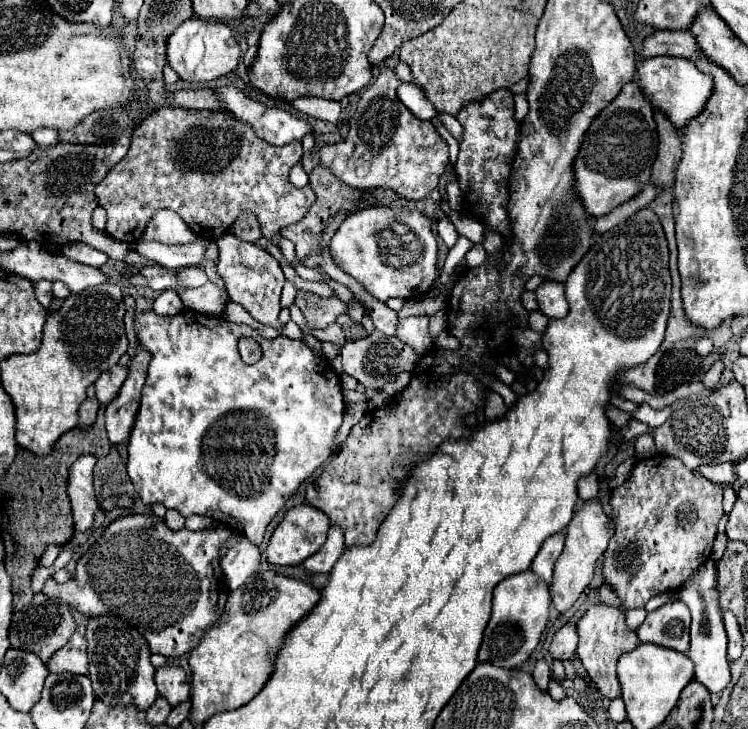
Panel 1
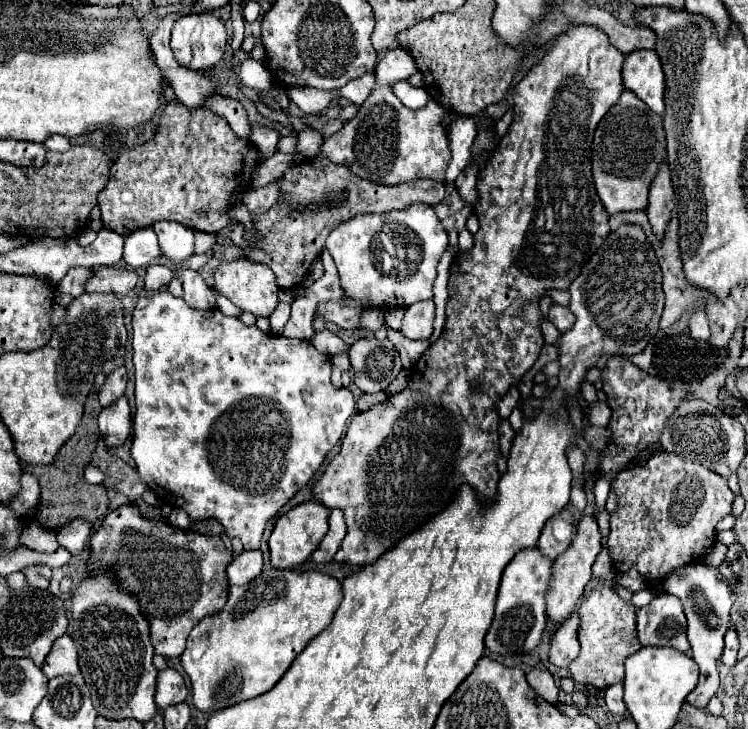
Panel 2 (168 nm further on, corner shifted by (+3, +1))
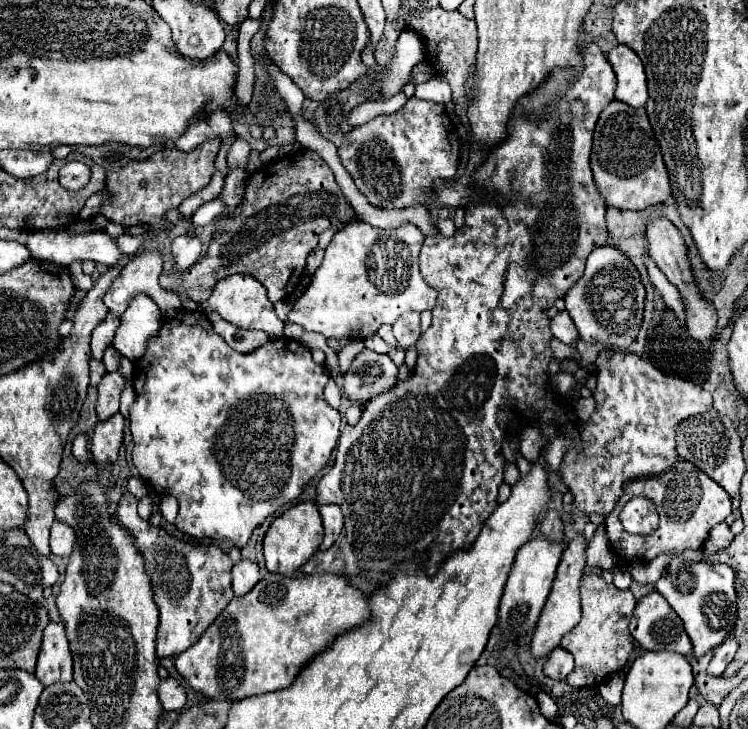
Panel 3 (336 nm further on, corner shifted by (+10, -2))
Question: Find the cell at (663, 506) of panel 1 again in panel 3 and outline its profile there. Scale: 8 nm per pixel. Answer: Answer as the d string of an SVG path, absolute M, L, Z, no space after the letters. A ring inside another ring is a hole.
M678 459L676 461L676 469L662 473L662 475L654 475L654 477L640 477L630 481L624 487L622 497L618 499L614 511L606 517L604 525L606 525L606 533L608 539L612 543L612 547L616 549L616 553L620 557L624 557L626 561L634 561L640 559L642 561L650 561L660 553L668 553L668 551L688 551L688 549L702 549L704 541L710 533L710 529L718 523L722 523L730 513L732 513L732 505L730 505L730 497L728 493L714 481L710 479L706 473L702 473L698 467L694 467L692 463ZM634 495L644 495L648 499L652 499L660 511L660 525L654 533L650 535L632 535L626 533L622 523L620 523L620 511L622 507L634 497Z

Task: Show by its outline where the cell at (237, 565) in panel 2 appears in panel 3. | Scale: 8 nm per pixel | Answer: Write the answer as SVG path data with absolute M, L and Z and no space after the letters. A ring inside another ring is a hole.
M242 559L240 563L234 565L234 569L232 569L232 587L234 587L236 597L246 595L258 581L260 581L260 569L254 561Z

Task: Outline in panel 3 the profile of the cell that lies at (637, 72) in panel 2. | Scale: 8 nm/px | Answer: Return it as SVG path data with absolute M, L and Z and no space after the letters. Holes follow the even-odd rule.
M616 45L608 51L606 59L618 81L614 99L628 103L630 107L644 107L648 101L648 87L640 57L630 47Z

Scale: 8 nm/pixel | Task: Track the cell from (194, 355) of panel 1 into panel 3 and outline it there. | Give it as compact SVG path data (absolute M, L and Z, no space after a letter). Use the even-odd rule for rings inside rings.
M202 311L192 313L192 323L182 317L164 321L160 333L148 341L146 355L134 363L136 401L132 405L130 431L132 431L132 443L134 443L132 461L134 461L134 467L138 469L138 473L142 475L142 479L146 479L158 495L172 495L178 499L180 511L178 511L178 517L174 523L178 527L178 531L182 531L190 537L198 537L198 539L202 539L202 537L228 539L238 549L242 549L248 543L252 531L258 525L262 525L266 517L270 517L282 505L294 501L302 493L302 489L310 483L310 479L326 467L326 463L330 461L332 449L336 447L338 437L340 437L340 413L324 401L324 387L326 387L328 379L330 379L330 373L328 373L326 365L314 363L308 347L304 347L302 343L292 341L288 337L270 339L266 345L262 345L260 349L256 349L252 353L238 353L212 329L208 317Z

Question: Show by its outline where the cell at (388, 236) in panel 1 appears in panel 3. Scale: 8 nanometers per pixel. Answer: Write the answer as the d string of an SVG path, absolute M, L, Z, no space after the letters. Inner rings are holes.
M354 219L326 247L322 265L312 275L308 289L294 303L286 323L298 323L306 331L316 331L324 337L368 339L380 325L392 325L408 311L422 313L434 309L438 293L418 271L422 243L424 235L414 225L376 229Z

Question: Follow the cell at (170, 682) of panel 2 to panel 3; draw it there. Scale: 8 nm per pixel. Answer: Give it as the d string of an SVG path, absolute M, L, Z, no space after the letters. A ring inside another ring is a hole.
M164 679L158 689L160 703L166 711L182 711L186 705L186 689L178 679Z

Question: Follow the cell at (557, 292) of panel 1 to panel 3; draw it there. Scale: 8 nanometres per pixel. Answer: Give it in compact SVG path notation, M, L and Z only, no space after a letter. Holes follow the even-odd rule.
M560 311L560 313L552 319L550 329L552 329L554 337L556 337L556 339L560 339L562 343L574 345L574 343L580 339L576 325L574 325L574 321L570 319L570 315L568 315L566 311Z

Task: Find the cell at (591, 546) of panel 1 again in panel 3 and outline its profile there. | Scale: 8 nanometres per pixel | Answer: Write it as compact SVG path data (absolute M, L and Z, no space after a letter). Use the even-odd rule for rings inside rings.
M576 537L568 543L564 557L558 565L558 573L552 585L552 591L548 595L548 601L542 609L542 615L536 623L534 635L532 635L532 643L530 643L530 651L534 657L548 657L558 645L560 639L580 621L582 611L580 611L580 591L578 591L578 583L584 575L584 567L586 567L586 559L584 559L584 549L586 549L586 541L584 537Z

